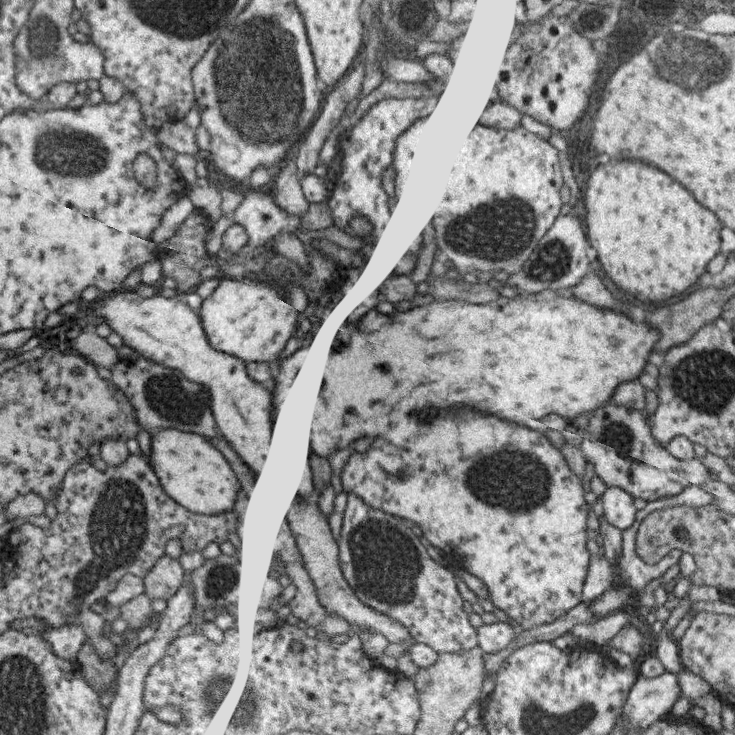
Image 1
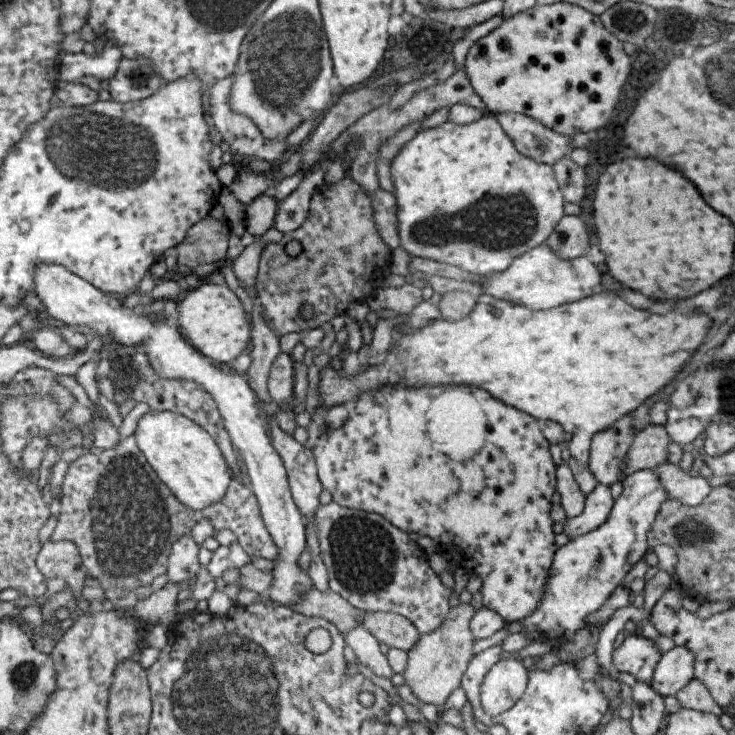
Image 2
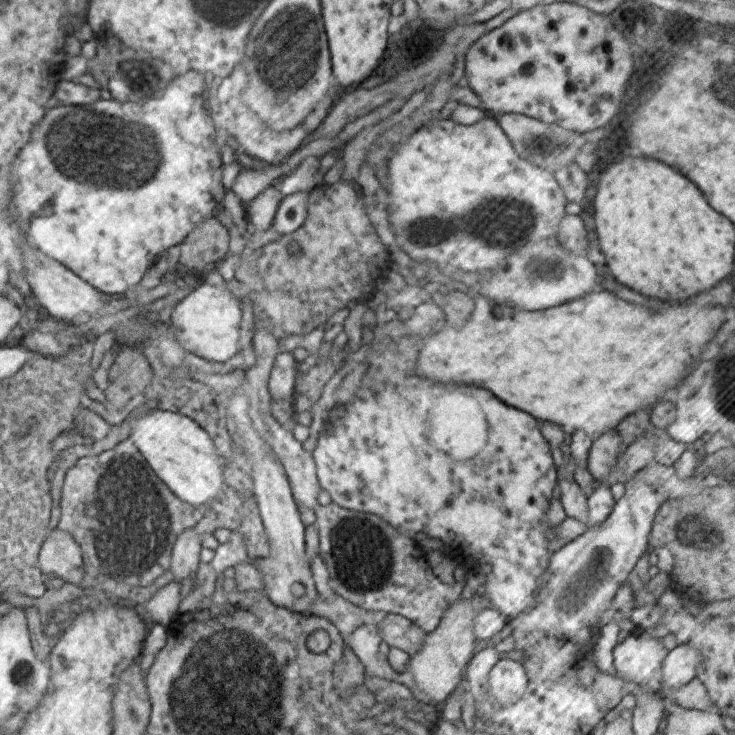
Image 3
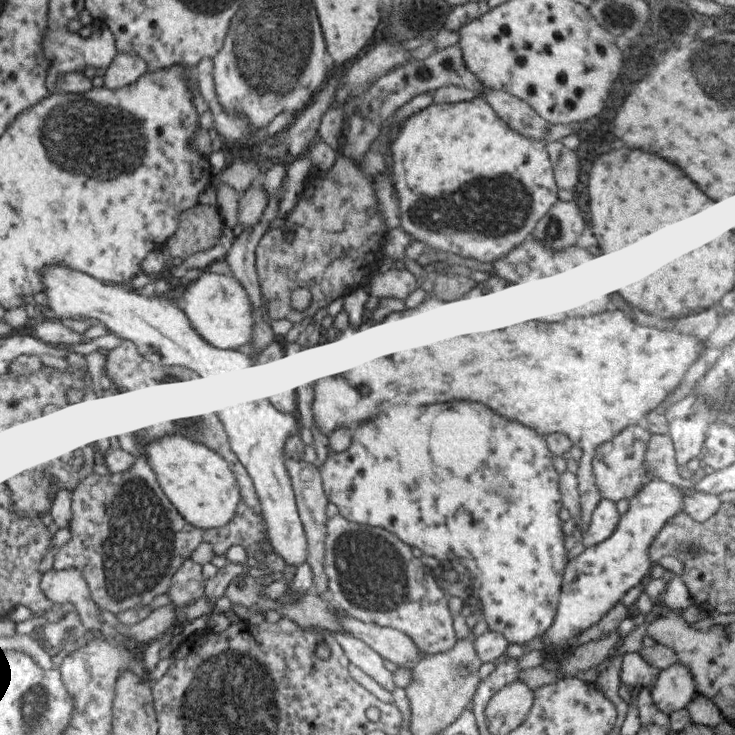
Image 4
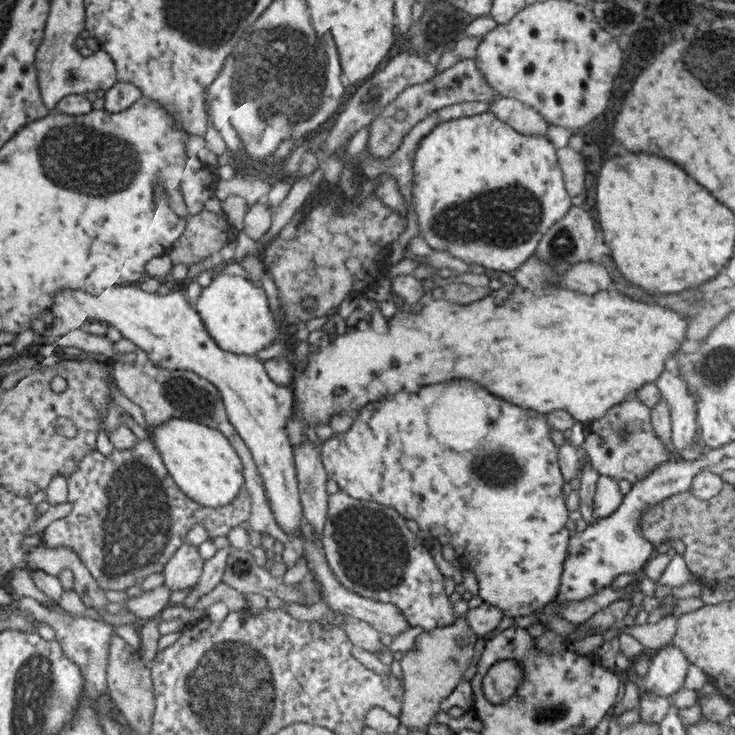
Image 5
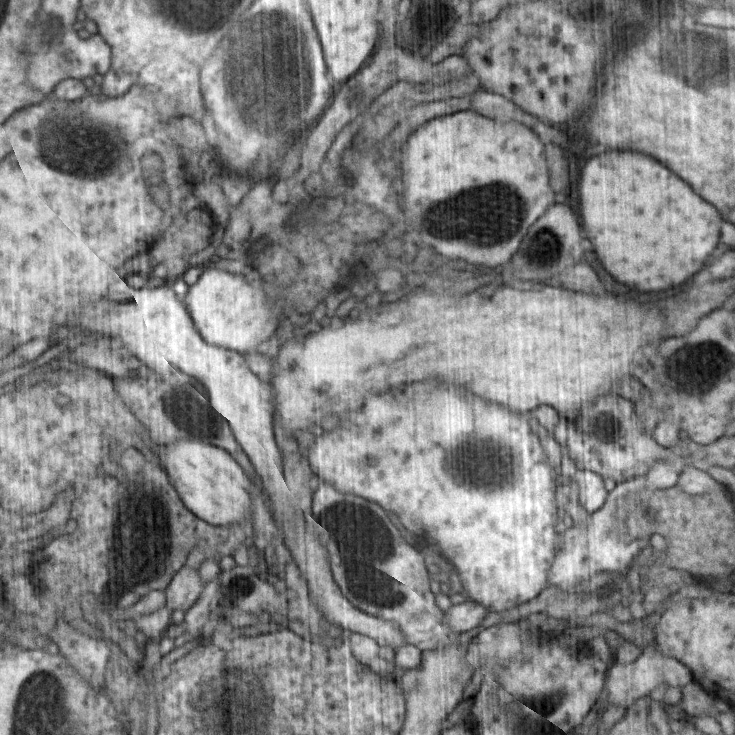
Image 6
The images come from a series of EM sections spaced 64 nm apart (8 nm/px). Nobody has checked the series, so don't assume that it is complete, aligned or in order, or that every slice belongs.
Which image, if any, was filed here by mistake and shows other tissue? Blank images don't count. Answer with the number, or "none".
none

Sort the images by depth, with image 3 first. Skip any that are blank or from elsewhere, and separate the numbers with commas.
3, 2, 4, 5, 6, 1

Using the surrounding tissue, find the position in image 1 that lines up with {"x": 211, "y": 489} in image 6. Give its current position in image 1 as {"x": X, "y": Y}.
{"x": 190, "y": 474}

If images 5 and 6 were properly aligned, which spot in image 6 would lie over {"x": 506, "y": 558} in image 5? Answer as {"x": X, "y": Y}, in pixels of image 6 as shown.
{"x": 491, "y": 554}

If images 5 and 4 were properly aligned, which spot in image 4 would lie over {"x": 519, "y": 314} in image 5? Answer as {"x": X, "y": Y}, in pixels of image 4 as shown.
{"x": 519, "y": 336}

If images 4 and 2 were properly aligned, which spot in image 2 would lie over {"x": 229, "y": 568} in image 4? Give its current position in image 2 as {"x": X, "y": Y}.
{"x": 224, "y": 554}

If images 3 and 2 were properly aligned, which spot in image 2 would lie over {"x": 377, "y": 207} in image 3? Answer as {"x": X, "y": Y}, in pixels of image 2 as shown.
{"x": 377, "y": 207}

